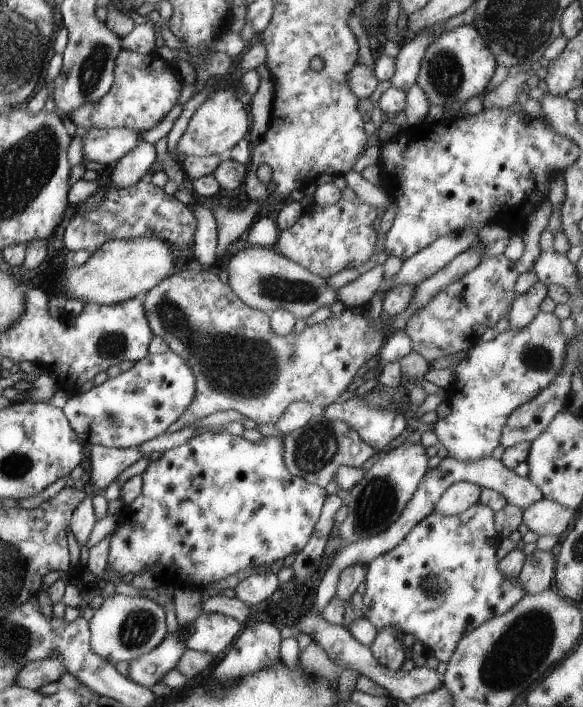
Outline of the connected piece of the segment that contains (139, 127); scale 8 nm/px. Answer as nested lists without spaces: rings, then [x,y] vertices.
[[[122,48],[114,61],[114,79],[108,91],[96,101],[87,101],[68,114],[68,119],[79,131],[91,127],[123,127],[140,133],[161,120],[176,103],[181,84],[155,51],[141,54]]]

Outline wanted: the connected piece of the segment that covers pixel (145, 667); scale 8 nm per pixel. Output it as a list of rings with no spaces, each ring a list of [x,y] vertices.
[[[177,630],[173,634],[165,635],[155,648],[130,660],[129,680],[142,687],[151,686],[157,683],[165,672],[174,668],[186,649],[179,632]]]

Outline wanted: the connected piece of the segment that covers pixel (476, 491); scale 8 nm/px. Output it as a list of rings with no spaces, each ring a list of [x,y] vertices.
[[[467,481],[454,482],[443,491],[433,511],[439,511],[444,515],[459,514],[475,504],[481,491],[482,488],[479,485]]]

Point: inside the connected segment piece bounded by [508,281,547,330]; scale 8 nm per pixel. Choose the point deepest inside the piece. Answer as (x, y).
(522, 310)

